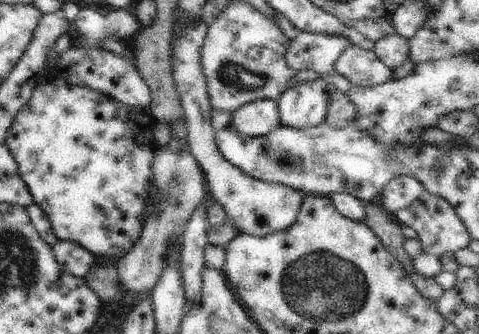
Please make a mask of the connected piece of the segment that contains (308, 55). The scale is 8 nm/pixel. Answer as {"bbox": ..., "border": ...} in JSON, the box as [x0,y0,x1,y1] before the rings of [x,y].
{"bbox":[286,32,352,75],"border":[[[299,32],[288,48],[286,59],[296,71],[312,69],[329,75],[336,60],[352,42],[342,35]]]}

